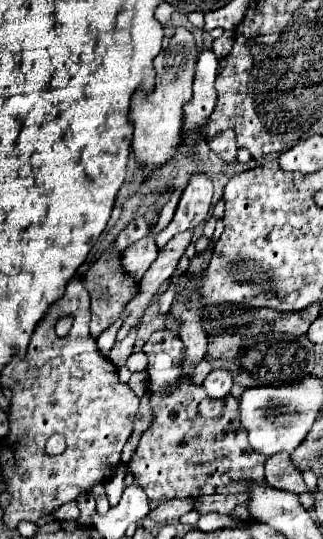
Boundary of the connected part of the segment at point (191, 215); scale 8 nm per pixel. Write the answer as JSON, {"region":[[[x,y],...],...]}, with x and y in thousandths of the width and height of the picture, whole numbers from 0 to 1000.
{"region":[[[607,319],[594,323],[594,330],[582,334],[576,349],[563,353],[545,397],[526,412],[520,423],[508,423],[489,438],[483,438],[483,453],[489,460],[508,460],[514,449],[563,430],[563,427],[594,427],[601,419],[613,419],[619,412],[638,408],[644,390],[650,390],[650,375],[656,375],[656,334],[632,323],[632,319]]]}

